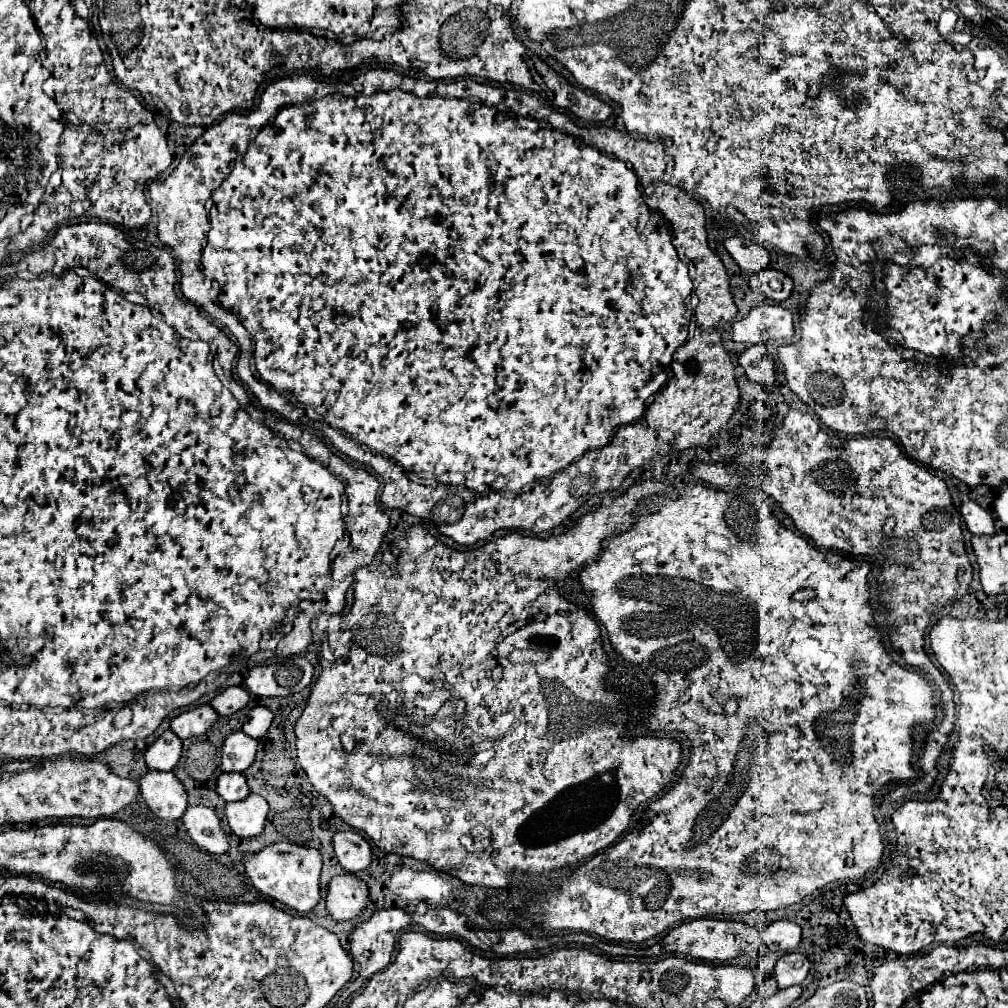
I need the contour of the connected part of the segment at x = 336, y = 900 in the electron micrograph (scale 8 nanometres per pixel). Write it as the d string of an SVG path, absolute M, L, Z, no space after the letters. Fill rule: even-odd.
M353 873L335 875L327 885L327 911L337 921L355 919L367 901L367 885Z

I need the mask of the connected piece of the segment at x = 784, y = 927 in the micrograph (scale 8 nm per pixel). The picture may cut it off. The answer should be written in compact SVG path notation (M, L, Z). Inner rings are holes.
M773 921L763 929L763 943L771 951L793 951L801 941L801 927L793 921Z

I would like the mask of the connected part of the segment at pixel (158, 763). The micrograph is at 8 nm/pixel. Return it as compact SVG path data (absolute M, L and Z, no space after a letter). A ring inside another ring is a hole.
M163 731L145 751L145 763L149 769L171 771L181 757L181 739L173 731Z

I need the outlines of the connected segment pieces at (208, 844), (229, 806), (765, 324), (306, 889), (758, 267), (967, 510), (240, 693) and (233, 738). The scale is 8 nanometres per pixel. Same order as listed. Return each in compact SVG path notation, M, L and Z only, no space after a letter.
M189 805L179 821L185 825L189 837L201 849L209 853L223 853L229 849L227 835L223 833L219 817L213 809L203 805Z
M249 793L241 801L225 803L225 817L237 837L257 837L263 831L267 811L267 801L255 793Z
M761 303L747 317L733 323L733 341L755 345L773 339L789 341L793 337L793 317L779 305Z
M275 843L263 847L259 853L245 853L243 867L251 883L271 899L295 909L299 915L309 913L319 903L319 873L321 873L321 853L317 849Z
M729 237L729 239L725 239L725 249L737 261L737 265L747 273L763 271L769 265L769 253L761 245L749 241L749 239Z
M971 499L963 501L963 505L961 505L961 515L963 515L963 519L965 519L967 529L969 529L973 535L991 535L991 533L995 533L993 517L991 517L983 507L979 507L975 501L971 501Z
M227 687L225 691L221 691L219 695L215 695L211 699L211 707L219 713L219 715L233 715L235 711L239 711L241 707L245 707L249 703L249 693L243 687Z
M233 731L225 737L221 747L221 769L243 773L255 759L257 741L247 737L243 731Z

